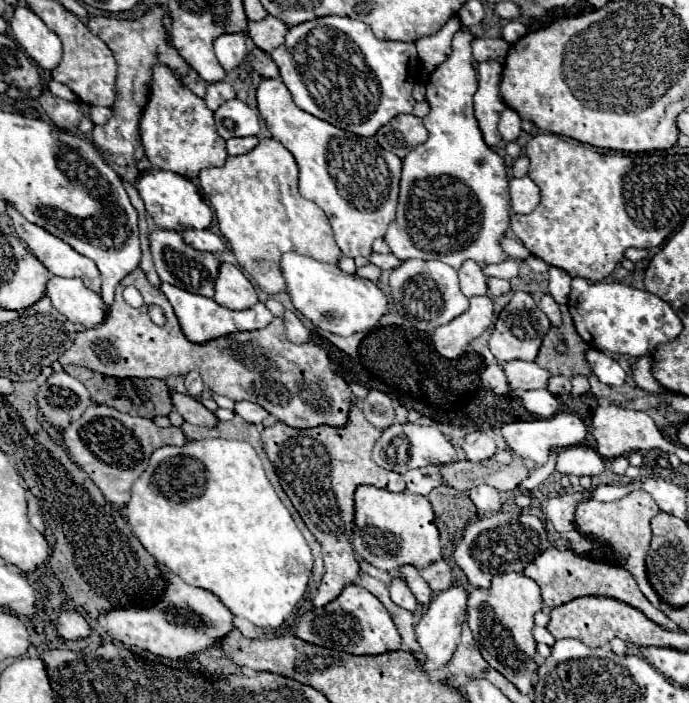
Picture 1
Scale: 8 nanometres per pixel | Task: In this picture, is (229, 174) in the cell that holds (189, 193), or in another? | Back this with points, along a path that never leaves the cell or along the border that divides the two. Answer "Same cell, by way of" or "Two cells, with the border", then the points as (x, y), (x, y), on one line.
Two cells, with the border (197, 182), (202, 195), (210, 203), (210, 207), (214, 211), (215, 222)

